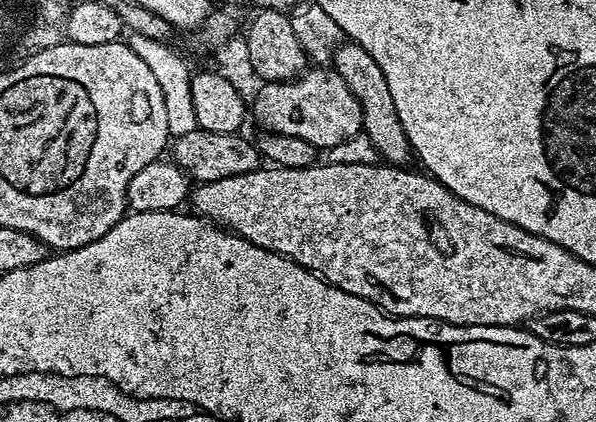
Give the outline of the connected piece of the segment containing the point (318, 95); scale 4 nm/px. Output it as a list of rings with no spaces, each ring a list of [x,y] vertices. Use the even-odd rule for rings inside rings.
[[[309,67],[300,77],[293,78],[292,81],[266,81],[260,86],[262,89],[258,91],[257,98],[251,101],[251,117],[262,125],[262,130],[271,133],[282,133],[283,135],[291,135],[295,139],[307,139],[307,143],[311,143],[318,151],[328,151],[335,147],[336,144],[343,143],[345,139],[351,139],[355,134],[362,132],[361,127],[361,108],[359,107],[359,99],[355,99],[355,95],[351,93],[351,87],[347,87],[347,83],[343,81],[343,75],[339,75],[336,69],[332,67]]]

